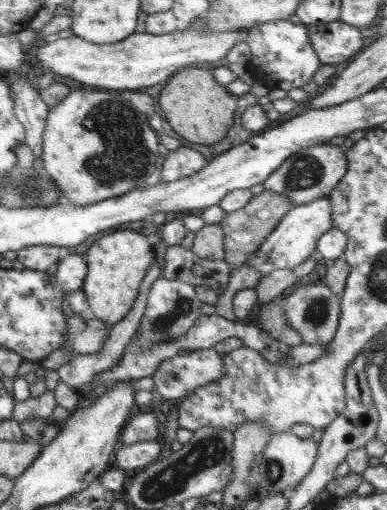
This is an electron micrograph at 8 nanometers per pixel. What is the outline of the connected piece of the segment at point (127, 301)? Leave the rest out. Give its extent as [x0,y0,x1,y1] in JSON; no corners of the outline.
[81,230,154,325]

